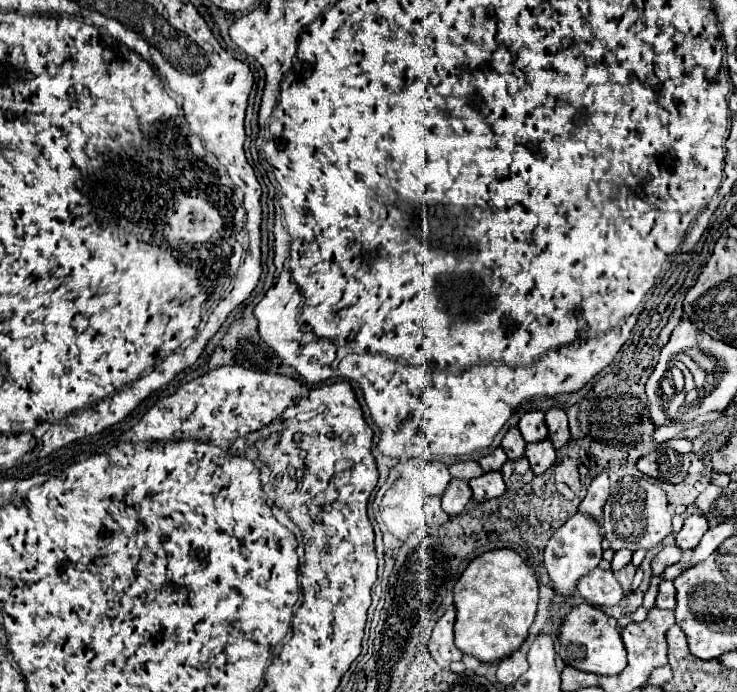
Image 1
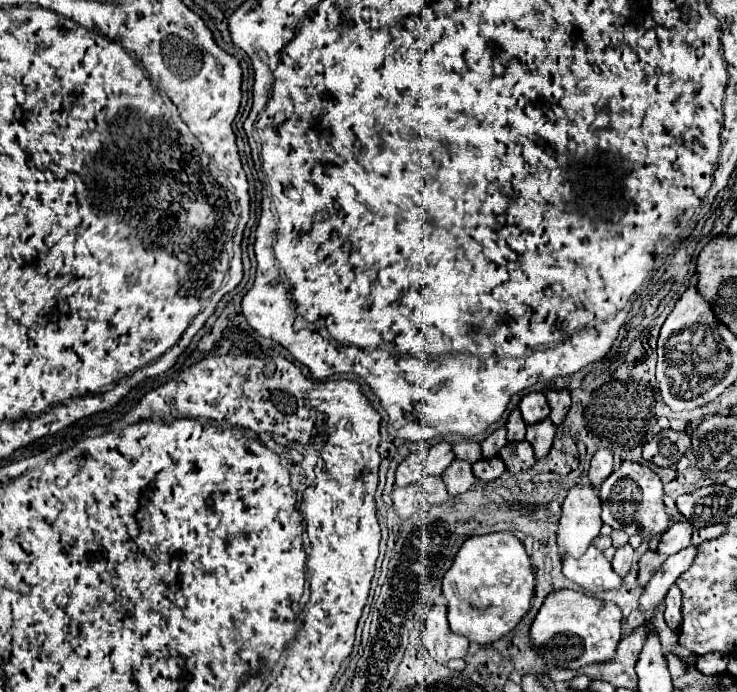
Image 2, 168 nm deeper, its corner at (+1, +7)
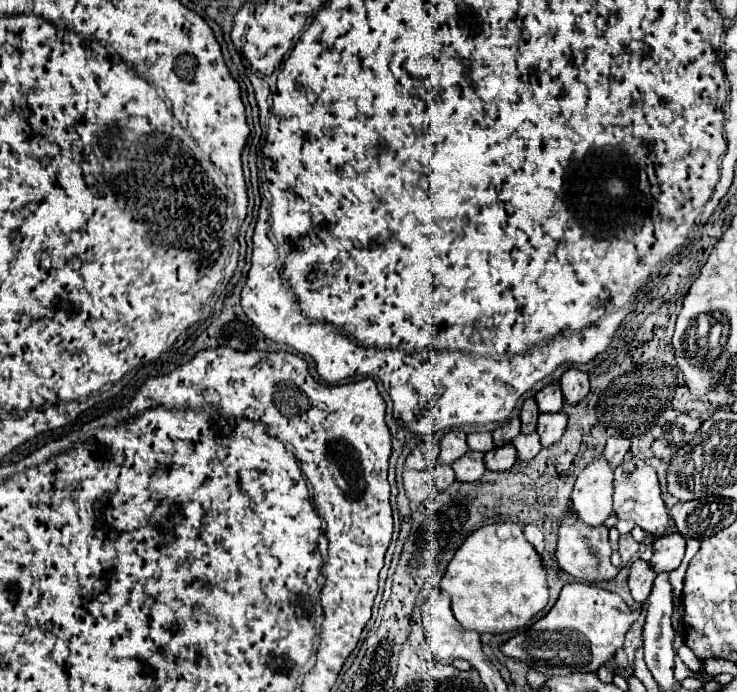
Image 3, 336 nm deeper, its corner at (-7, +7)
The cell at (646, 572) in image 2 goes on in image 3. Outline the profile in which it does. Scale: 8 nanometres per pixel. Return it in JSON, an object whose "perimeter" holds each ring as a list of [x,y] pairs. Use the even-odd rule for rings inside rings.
{"perimeter":[[[635,559],[635,561],[631,563],[627,585],[629,585],[631,597],[633,597],[637,603],[645,603],[645,601],[647,601],[655,577],[657,577],[657,573],[651,573],[651,567],[649,567],[647,561]]]}

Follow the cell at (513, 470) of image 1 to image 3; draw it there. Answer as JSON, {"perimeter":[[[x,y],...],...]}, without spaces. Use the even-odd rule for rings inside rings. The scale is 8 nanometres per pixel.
{"perimeter":[[[519,433],[519,435],[513,439],[513,445],[515,445],[515,449],[517,449],[521,461],[533,459],[533,457],[539,453],[539,449],[541,449],[539,435],[537,435],[537,433],[529,433],[529,435]]]}

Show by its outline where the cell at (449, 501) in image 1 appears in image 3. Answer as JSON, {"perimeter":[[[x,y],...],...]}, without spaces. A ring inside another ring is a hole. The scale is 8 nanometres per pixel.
{"perimeter":[[[467,451],[463,457],[459,457],[453,463],[453,471],[457,475],[457,481],[461,481],[461,483],[477,481],[485,473],[483,453],[479,453],[479,451]]]}

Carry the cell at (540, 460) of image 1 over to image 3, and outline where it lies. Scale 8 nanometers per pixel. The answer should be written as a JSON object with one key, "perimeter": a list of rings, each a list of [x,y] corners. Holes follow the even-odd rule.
{"perimeter":[[[563,411],[559,413],[541,413],[537,423],[537,433],[541,437],[541,445],[549,447],[557,443],[567,427],[567,415]]]}

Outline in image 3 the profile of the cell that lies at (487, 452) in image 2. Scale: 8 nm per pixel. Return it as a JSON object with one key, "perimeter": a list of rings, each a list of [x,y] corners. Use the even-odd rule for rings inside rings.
{"perimeter":[[[513,417],[509,423],[505,423],[503,427],[499,427],[499,429],[493,431],[495,447],[509,443],[509,441],[511,441],[515,435],[519,435],[519,433],[521,433],[521,421],[519,421],[519,417]]]}

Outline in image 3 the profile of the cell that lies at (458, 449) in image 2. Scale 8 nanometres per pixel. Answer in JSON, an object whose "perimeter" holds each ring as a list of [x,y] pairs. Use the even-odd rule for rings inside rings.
{"perimeter":[[[479,431],[479,433],[471,433],[471,435],[467,435],[467,445],[469,445],[469,449],[473,449],[473,451],[489,451],[489,449],[493,449],[493,437],[491,437],[491,433],[489,431]]]}

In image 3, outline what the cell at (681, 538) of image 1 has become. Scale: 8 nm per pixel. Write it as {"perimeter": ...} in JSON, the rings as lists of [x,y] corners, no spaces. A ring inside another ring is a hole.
{"perimeter":[[[679,533],[663,535],[653,543],[653,557],[649,561],[649,567],[655,573],[669,573],[681,565],[683,553],[685,553],[685,539],[679,537]]]}

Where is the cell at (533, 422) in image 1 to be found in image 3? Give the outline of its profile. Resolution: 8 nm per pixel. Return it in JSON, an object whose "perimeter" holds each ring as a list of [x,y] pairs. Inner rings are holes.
{"perimeter":[[[559,383],[543,387],[535,395],[535,399],[537,399],[537,405],[539,405],[541,413],[555,413],[555,411],[563,409],[563,391],[561,391]]]}

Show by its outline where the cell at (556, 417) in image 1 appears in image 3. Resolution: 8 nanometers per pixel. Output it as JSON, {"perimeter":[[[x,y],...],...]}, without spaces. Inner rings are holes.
{"perimeter":[[[567,369],[561,377],[561,389],[565,395],[567,405],[577,405],[589,393],[589,379],[587,373],[579,369]]]}

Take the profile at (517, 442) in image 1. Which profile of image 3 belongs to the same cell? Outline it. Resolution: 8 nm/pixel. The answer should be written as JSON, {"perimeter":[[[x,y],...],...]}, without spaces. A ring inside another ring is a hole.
{"perimeter":[[[525,399],[523,407],[521,407],[521,431],[523,433],[533,433],[535,427],[537,427],[537,417],[539,417],[539,409],[537,409],[537,403],[535,399]]]}

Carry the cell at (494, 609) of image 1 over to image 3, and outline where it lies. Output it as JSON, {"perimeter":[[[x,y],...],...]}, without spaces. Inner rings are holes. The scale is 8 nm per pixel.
{"perimeter":[[[493,523],[475,529],[463,545],[451,557],[445,575],[441,579],[441,589],[451,595],[451,609],[455,619],[477,633],[507,633],[525,627],[539,611],[545,609],[549,599],[547,573],[535,547],[525,539],[523,529],[517,523]]]}

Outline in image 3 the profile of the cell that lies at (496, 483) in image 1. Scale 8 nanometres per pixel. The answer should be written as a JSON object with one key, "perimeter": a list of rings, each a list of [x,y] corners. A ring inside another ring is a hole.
{"perimeter":[[[511,443],[495,447],[495,449],[491,449],[491,451],[485,453],[485,465],[491,471],[511,469],[515,461],[517,461],[517,451],[515,451],[515,447]]]}

